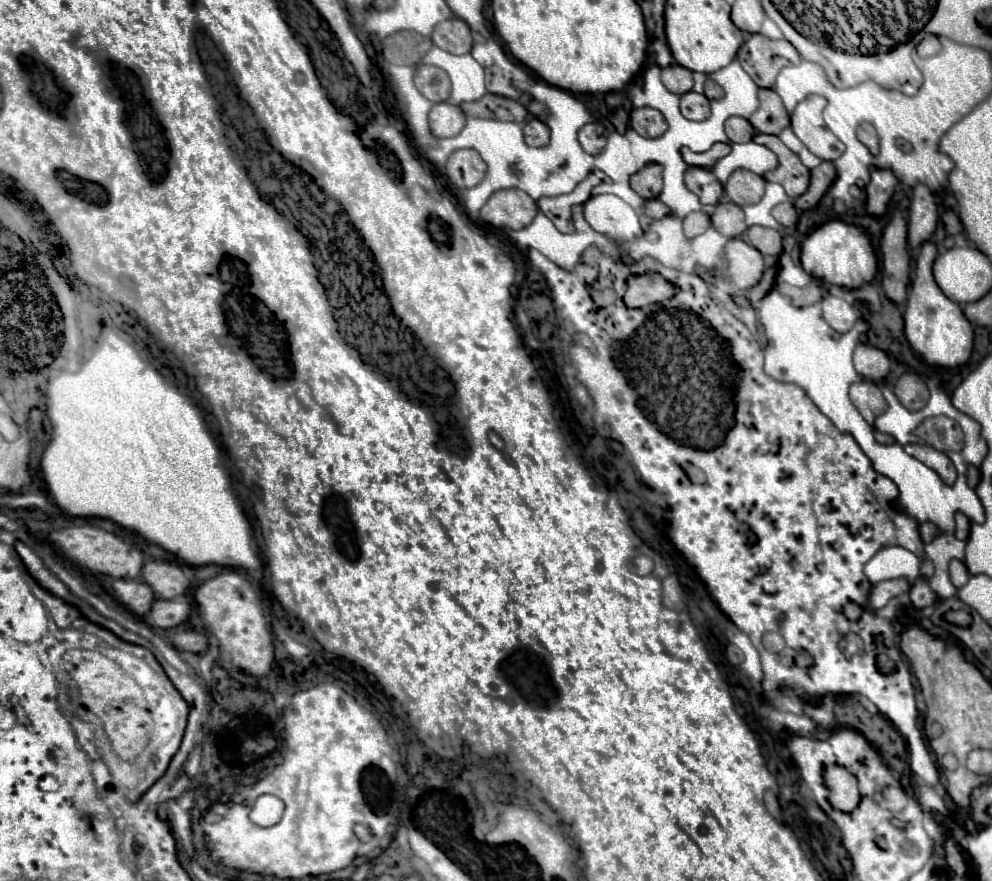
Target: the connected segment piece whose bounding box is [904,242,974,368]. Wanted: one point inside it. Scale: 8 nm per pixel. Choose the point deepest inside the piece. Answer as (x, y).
(936, 327)

